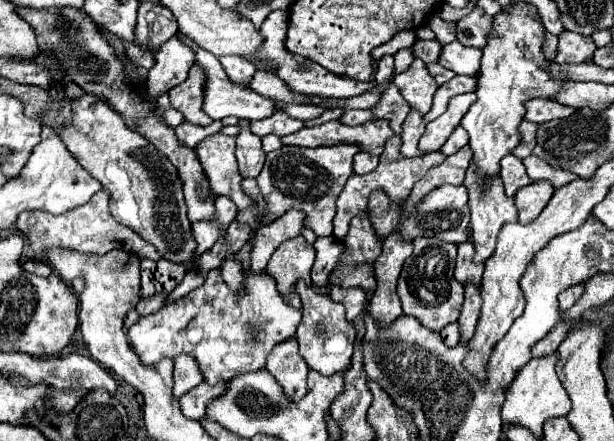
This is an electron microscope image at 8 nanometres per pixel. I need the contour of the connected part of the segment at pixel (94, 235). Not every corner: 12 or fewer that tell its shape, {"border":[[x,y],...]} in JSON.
{"border":[[109,193],[61,215],[23,211],[35,253],[161,255],[109,213]]}

